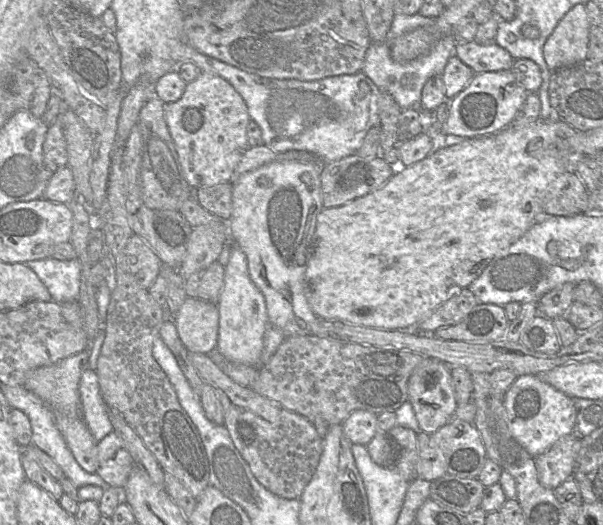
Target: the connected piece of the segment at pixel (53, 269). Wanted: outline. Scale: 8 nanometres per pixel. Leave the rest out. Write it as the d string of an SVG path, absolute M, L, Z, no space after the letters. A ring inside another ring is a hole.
M47 258L20 263L24 263L36 273L53 301L57 303L78 301L83 271L83 265L78 259L60 261Z

